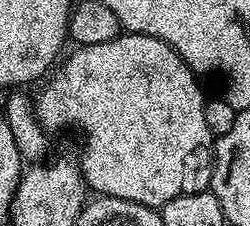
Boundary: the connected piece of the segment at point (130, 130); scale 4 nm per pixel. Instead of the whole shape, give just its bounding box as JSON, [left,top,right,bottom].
[35,33,214,208]

